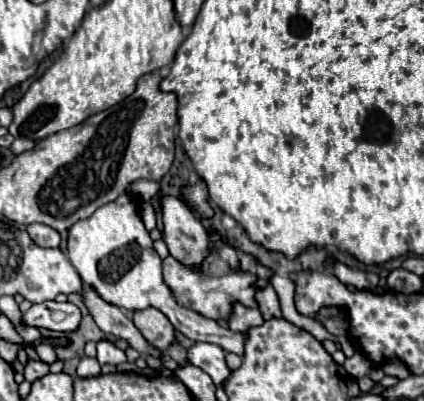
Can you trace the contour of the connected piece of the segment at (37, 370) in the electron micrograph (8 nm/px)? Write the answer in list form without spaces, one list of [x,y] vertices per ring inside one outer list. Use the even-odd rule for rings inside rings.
[[[29,358],[27,364],[25,364],[25,368],[23,368],[23,374],[25,374],[25,378],[27,378],[29,382],[45,376],[47,372],[49,372],[49,366],[43,364],[43,360],[33,360],[33,358]]]

